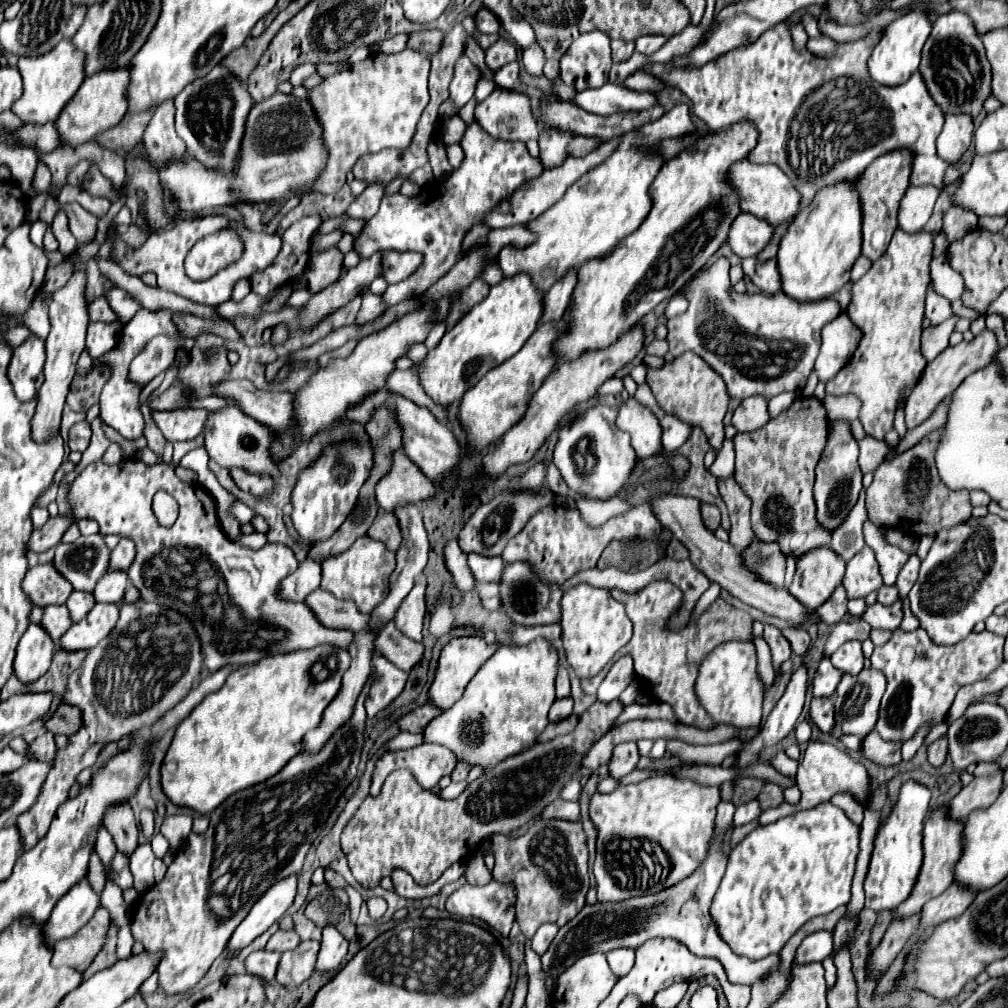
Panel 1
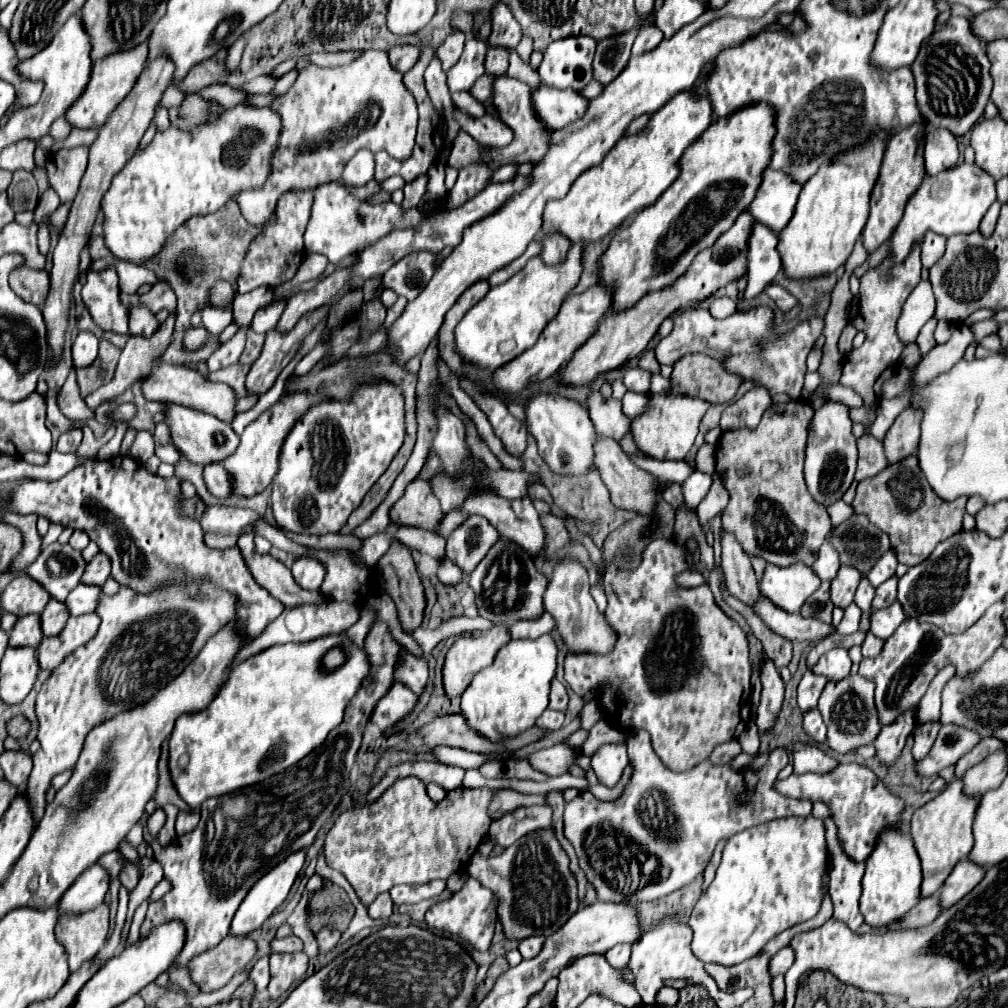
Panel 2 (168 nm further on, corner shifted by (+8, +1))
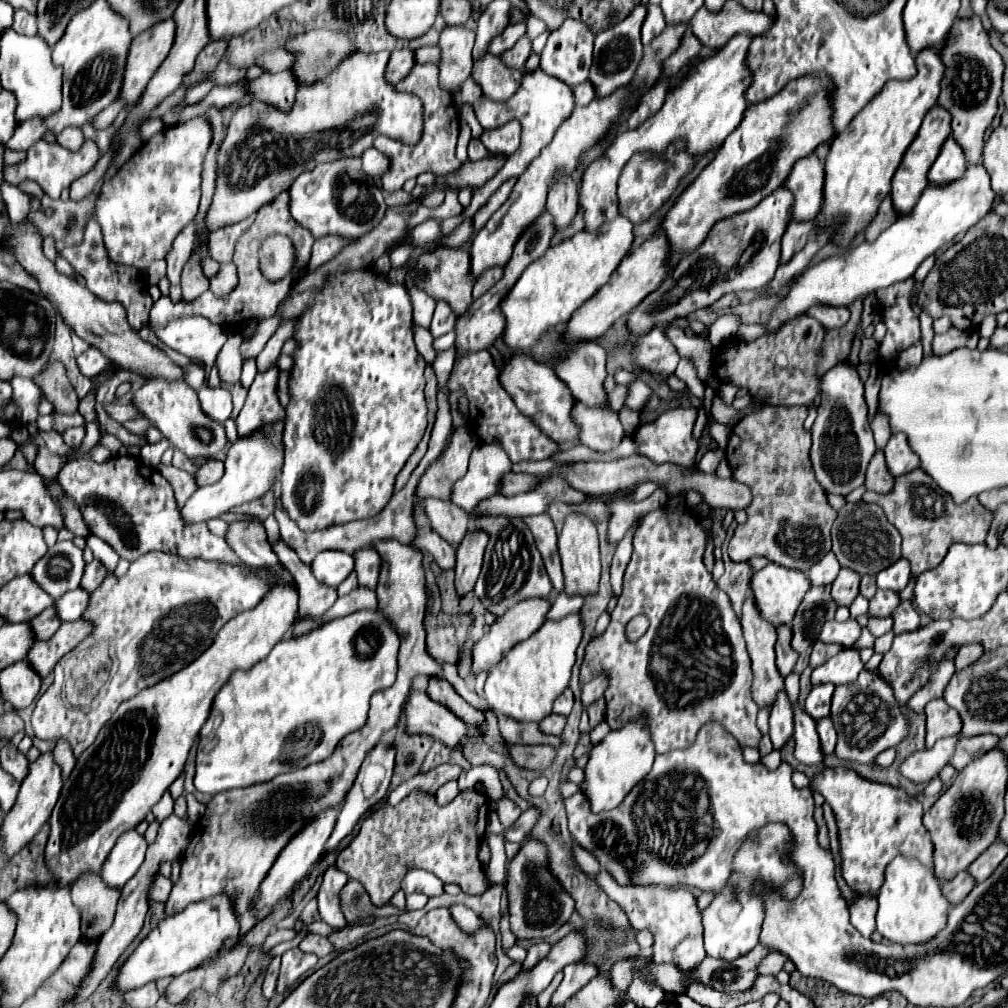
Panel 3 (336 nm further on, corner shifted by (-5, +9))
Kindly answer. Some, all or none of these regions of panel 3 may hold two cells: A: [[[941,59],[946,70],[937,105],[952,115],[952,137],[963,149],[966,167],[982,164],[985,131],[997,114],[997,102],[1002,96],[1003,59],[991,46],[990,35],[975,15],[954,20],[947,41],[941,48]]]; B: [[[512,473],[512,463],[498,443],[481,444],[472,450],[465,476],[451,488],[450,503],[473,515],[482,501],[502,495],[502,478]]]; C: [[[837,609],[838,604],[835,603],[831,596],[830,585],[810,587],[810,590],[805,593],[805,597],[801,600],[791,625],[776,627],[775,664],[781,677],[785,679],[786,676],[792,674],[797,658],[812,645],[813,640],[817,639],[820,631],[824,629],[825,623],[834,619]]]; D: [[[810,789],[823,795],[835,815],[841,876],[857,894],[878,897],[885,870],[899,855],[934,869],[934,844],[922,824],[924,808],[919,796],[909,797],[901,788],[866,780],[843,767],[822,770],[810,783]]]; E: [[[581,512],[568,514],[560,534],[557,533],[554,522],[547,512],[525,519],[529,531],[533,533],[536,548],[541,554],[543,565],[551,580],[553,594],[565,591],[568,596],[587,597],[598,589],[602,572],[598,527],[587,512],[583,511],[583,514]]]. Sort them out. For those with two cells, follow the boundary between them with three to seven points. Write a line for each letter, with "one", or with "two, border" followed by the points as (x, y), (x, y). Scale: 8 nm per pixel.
A: one
B: one
C: two, border (790, 625), (790, 645), (799, 654)
D: one
E: two, border (558, 534), (557, 554), (564, 577), (564, 590)

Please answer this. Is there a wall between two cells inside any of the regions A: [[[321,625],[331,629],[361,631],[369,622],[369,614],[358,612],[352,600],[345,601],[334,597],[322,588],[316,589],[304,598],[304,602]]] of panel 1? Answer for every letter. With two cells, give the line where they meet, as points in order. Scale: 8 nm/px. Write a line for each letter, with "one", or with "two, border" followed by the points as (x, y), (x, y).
A: one

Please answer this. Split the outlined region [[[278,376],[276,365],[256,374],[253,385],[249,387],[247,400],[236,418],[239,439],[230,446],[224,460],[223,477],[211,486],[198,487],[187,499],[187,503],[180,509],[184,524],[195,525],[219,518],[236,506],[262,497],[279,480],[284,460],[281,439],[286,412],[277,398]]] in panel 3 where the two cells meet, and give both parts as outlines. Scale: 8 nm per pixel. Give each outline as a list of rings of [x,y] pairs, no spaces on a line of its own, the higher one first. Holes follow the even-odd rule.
[[[271,369],[256,374],[249,387],[246,401],[236,418],[238,438],[255,435],[270,425],[284,421],[286,416],[280,399],[277,398],[279,369]]]
[[[284,421],[264,427],[255,435],[237,439],[230,446],[226,460],[224,460],[224,474],[211,486],[200,486],[187,499],[180,509],[180,516],[186,525],[209,522],[221,517],[236,506],[256,500],[269,492],[273,484],[279,480],[282,471],[284,451],[281,442]]]

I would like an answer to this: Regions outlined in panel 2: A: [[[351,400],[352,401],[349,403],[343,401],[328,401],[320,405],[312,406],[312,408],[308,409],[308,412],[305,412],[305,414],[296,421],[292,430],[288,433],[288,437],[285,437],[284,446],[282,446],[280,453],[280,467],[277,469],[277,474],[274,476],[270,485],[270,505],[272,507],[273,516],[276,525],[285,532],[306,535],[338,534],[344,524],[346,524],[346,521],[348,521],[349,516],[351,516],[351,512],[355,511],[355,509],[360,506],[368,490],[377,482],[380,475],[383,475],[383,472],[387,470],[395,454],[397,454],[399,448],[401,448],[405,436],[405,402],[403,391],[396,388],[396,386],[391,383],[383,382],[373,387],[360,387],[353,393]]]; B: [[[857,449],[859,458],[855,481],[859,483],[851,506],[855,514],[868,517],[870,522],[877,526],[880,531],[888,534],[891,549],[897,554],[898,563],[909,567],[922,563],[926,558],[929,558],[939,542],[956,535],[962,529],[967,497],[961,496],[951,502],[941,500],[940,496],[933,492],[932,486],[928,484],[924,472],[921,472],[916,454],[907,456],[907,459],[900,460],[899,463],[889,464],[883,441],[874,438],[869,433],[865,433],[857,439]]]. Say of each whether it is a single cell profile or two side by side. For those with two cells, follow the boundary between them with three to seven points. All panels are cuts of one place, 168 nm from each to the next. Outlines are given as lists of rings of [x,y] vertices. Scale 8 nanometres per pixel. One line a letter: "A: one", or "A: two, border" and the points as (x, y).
A: one
B: two, border (889, 465), (886, 465), (872, 477), (863, 479), (859, 483)

